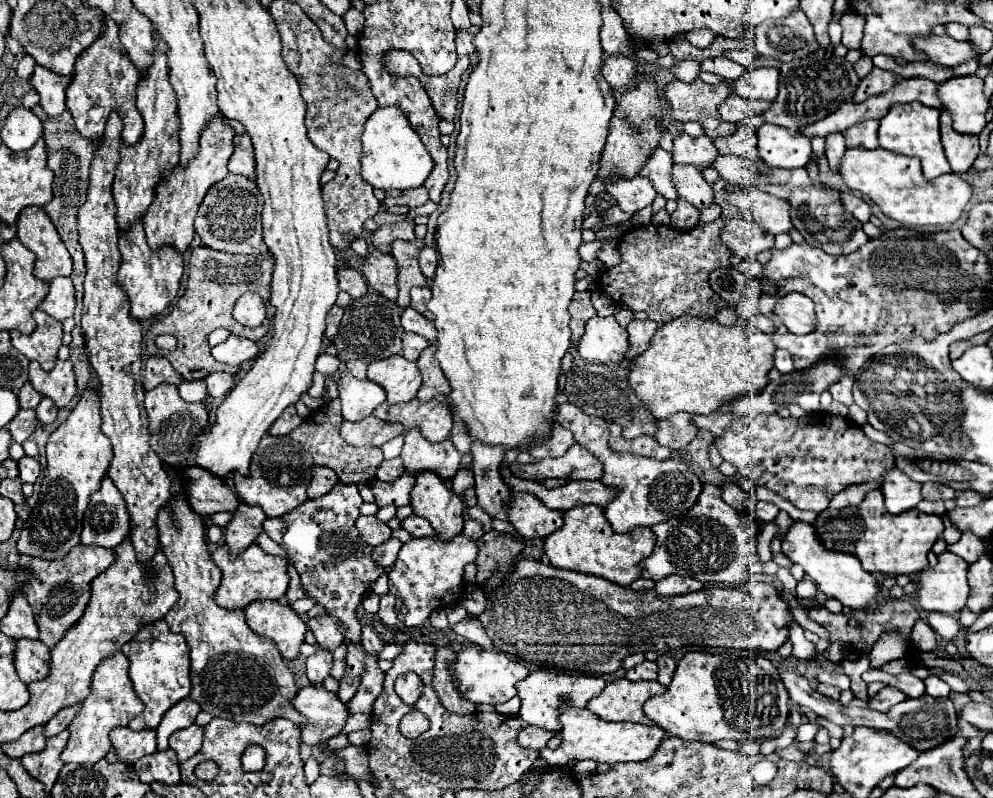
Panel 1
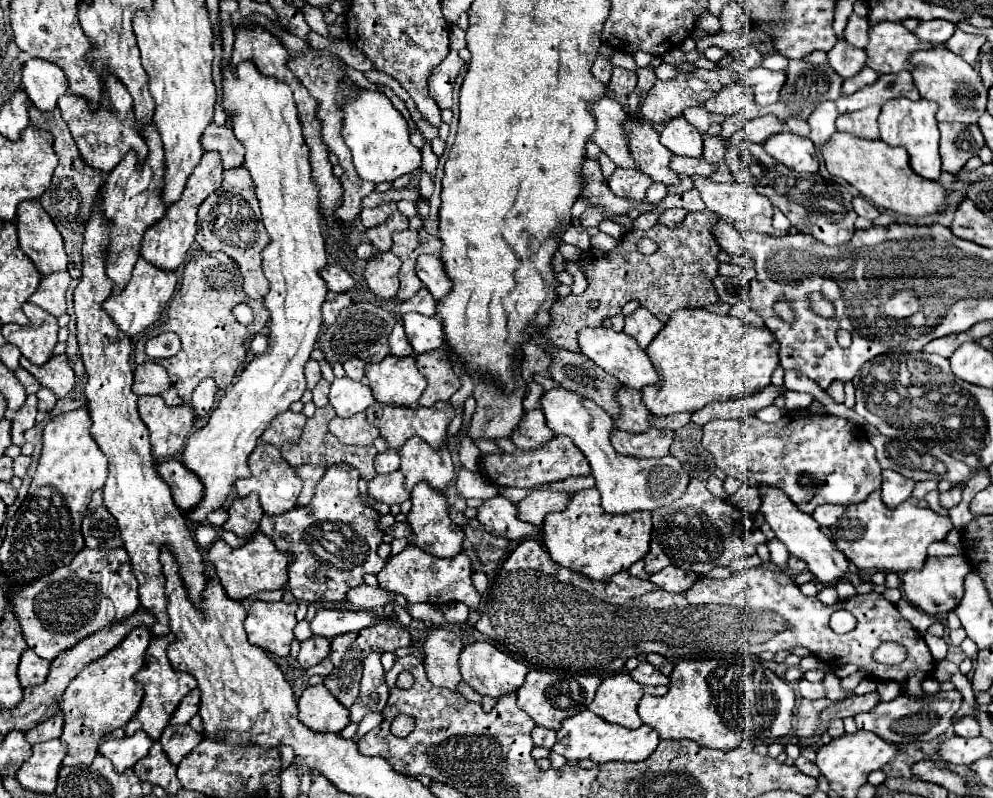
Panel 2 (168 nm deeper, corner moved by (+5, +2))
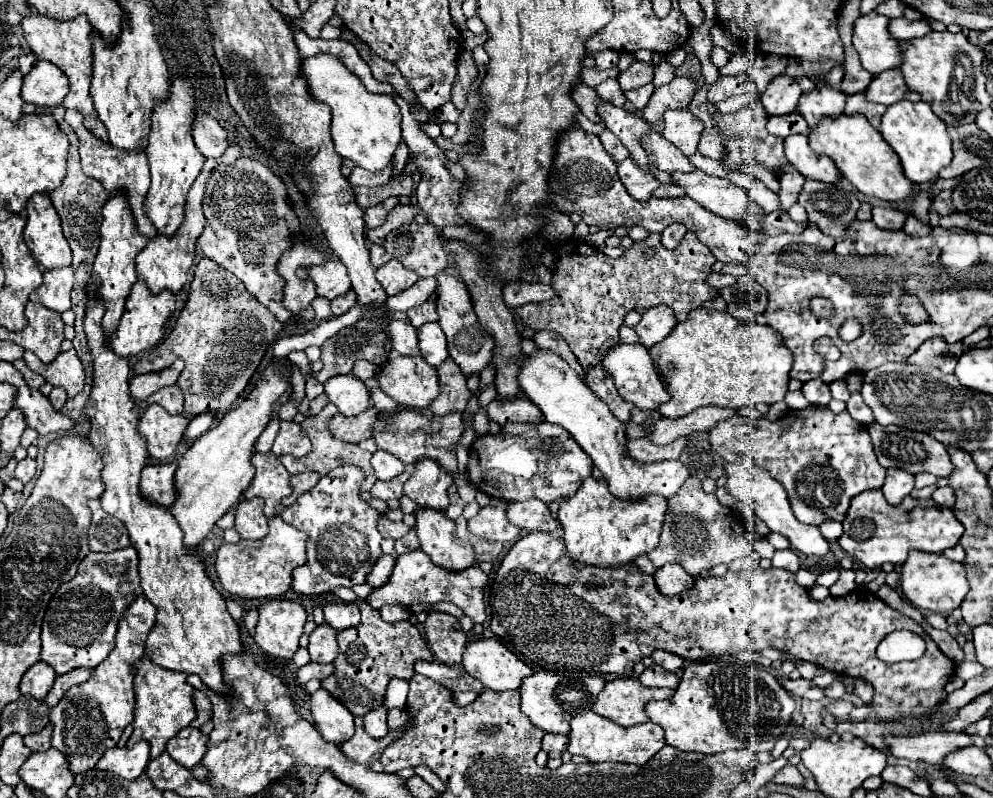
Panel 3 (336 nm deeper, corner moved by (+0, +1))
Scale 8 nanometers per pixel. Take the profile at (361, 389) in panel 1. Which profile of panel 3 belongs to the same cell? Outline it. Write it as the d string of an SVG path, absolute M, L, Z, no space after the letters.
M351 374L335 376L335 378L327 380L325 394L327 394L329 402L333 402L343 416L355 416L355 414L363 412L367 406L371 406L367 386Z

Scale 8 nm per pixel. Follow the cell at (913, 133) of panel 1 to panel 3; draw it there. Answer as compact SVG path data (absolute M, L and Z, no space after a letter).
M903 100L899 104L893 104L887 108L881 120L879 132L883 134L885 142L897 152L901 158L905 176L913 184L923 184L937 178L937 172L945 166L949 166L953 152L951 152L951 140L947 134L945 122L933 114L931 106L927 102L909 102Z

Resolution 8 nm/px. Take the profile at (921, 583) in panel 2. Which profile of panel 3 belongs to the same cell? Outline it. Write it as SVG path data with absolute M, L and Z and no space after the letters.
M909 552L909 558L901 566L901 592L903 596L919 610L933 610L943 616L949 616L969 592L969 584L963 572L963 564L945 558L943 554L929 552Z

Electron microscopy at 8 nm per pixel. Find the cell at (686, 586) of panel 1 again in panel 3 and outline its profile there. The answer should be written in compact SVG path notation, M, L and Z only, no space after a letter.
M665 564L661 568L655 570L653 574L655 578L655 584L659 588L661 594L667 594L667 596L675 596L675 594L681 594L685 590L689 590L693 586L693 576L689 576L681 564Z

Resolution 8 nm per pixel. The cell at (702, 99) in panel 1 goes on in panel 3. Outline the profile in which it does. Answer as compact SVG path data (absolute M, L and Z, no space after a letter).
M673 78L669 84L657 88L645 110L643 110L643 118L649 122L649 124L655 124L663 118L665 110L677 110L677 108L687 108L691 98L695 94L695 82L689 80L689 78Z

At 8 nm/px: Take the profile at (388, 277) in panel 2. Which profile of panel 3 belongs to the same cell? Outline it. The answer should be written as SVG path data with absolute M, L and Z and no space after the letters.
M389 260L387 264L383 264L381 268L377 268L377 282L383 286L383 290L387 292L387 296L395 296L407 288L411 288L419 276L407 268L403 268L403 264L399 264L399 260Z

